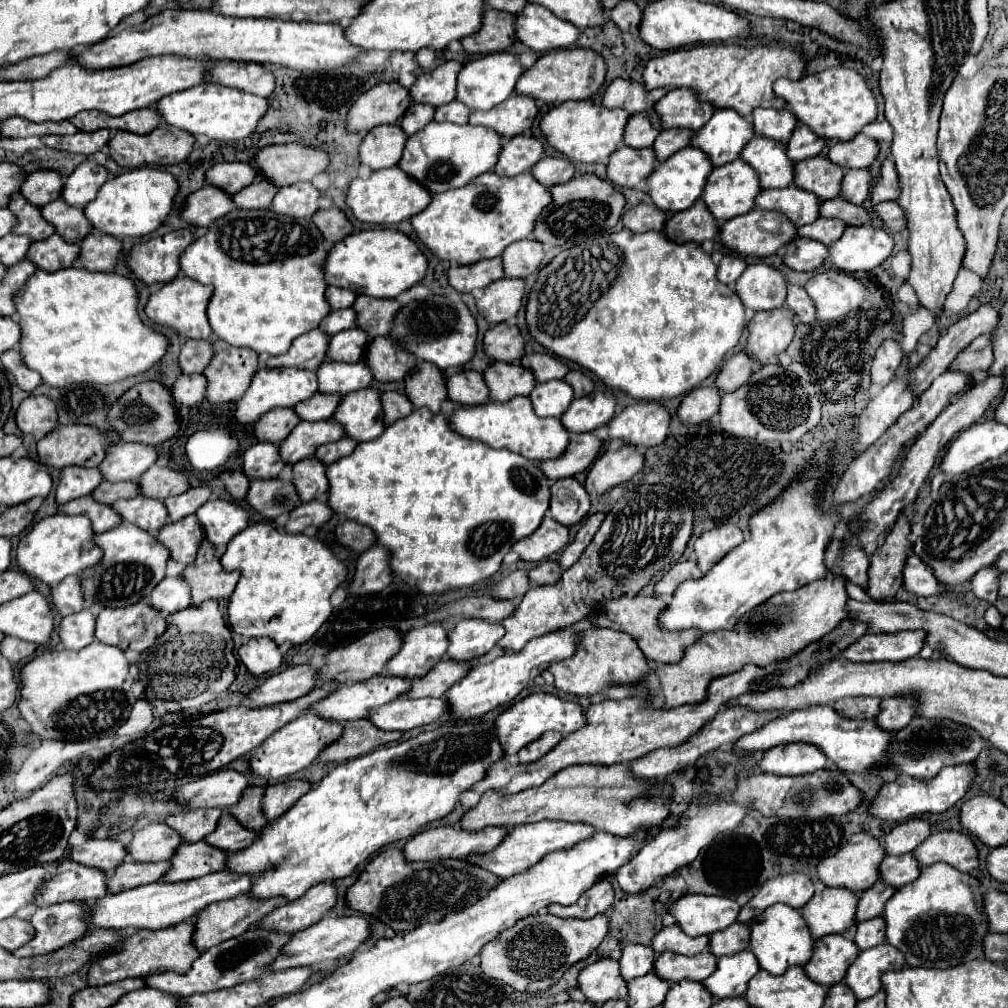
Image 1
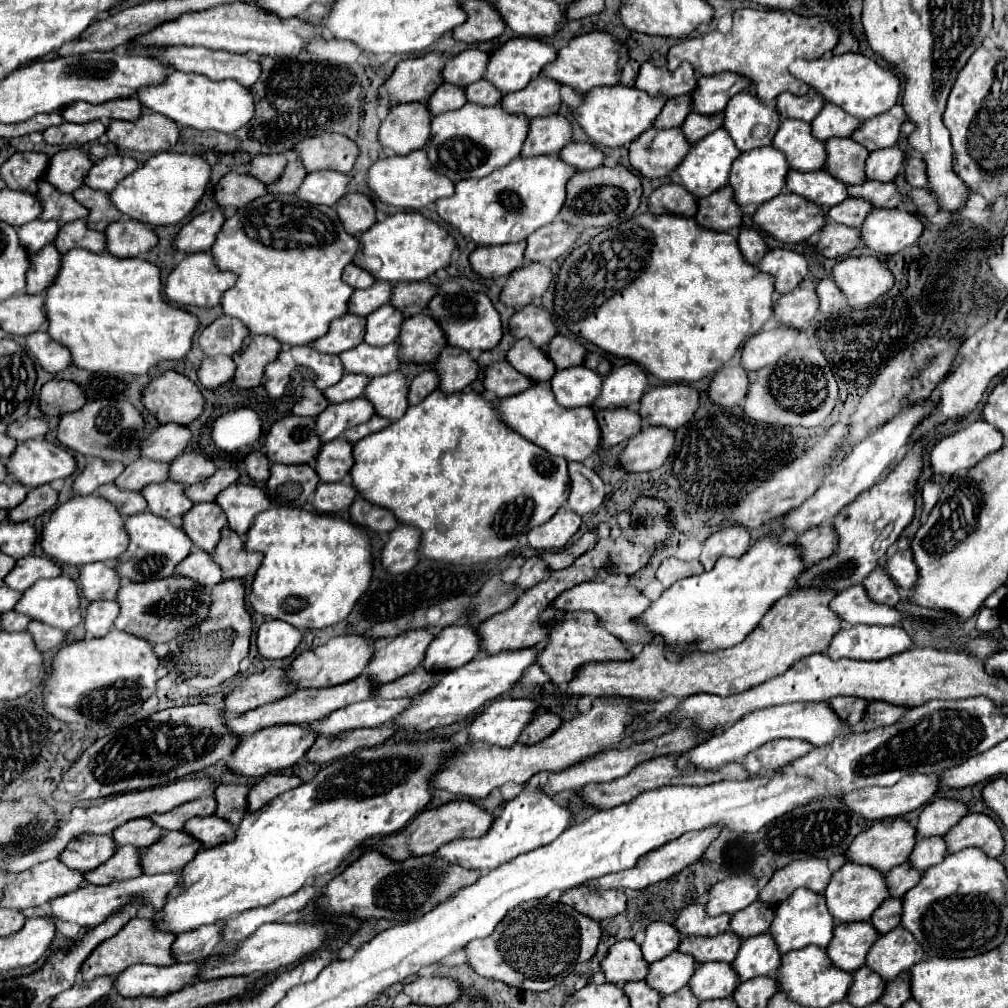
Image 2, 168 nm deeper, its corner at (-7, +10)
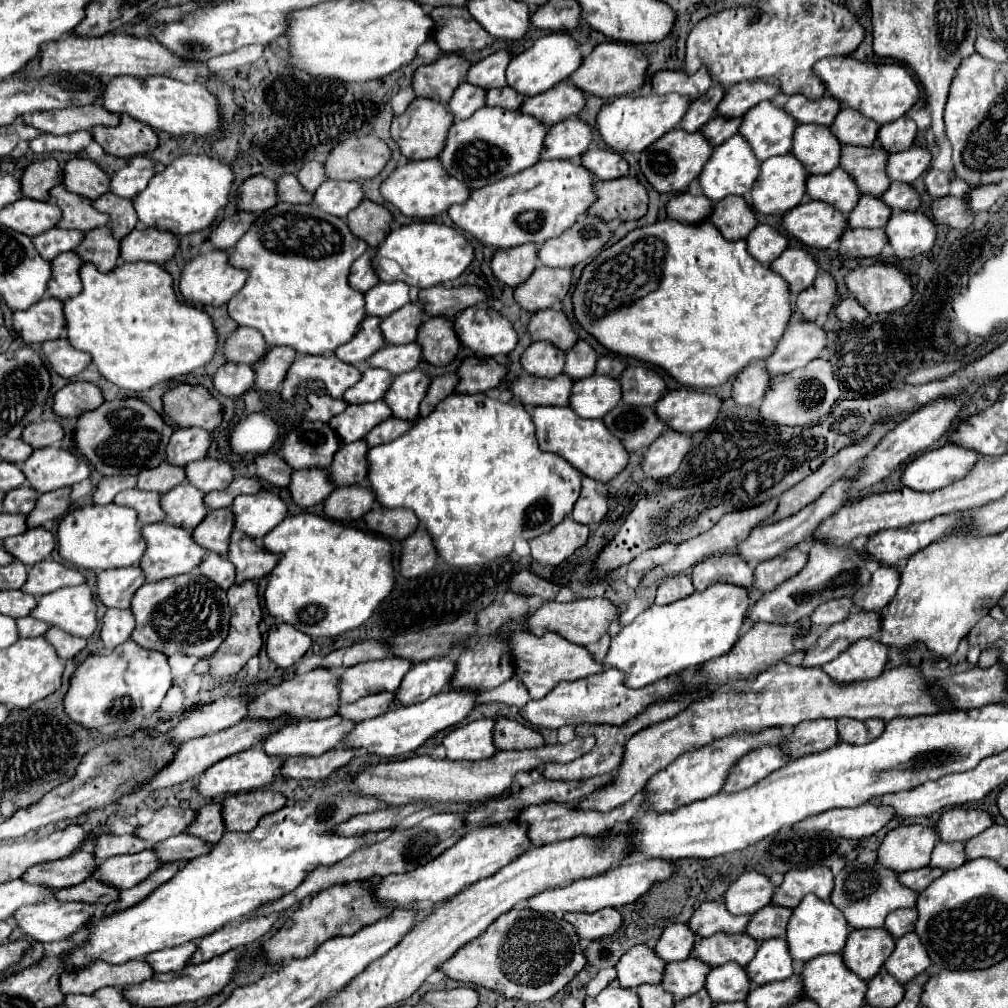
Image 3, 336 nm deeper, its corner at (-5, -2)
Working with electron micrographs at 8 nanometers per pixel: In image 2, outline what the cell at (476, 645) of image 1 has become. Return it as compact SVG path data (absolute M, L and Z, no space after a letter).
M453 624L441 630L441 634L429 644L423 660L423 668L429 672L449 672L465 666L479 652L481 638L469 624Z

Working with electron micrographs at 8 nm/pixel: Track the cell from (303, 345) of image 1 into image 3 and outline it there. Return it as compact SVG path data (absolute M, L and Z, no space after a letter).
M367 316L359 324L359 332L349 342L341 344L333 354L339 360L355 366L365 362L379 348L383 348L383 340L379 340L379 318Z

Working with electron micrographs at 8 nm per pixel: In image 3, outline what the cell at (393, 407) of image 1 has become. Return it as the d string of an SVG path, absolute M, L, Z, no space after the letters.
M447 372L443 376L433 378L433 382L427 388L427 394L419 406L419 416L427 416L433 412L433 408L439 404L439 400L447 398L449 394L455 392L455 384L457 384L457 376Z

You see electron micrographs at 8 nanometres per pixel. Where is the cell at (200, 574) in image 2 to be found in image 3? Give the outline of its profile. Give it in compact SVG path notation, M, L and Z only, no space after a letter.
M207 552L199 564L199 572L203 576L207 576L211 582L215 582L219 588L227 590L229 586L233 586L235 580L235 568L229 560L225 560L223 556L215 554L215 552Z

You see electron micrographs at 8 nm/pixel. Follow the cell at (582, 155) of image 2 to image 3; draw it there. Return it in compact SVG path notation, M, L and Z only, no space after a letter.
M591 146L581 156L581 166L593 172L599 180L615 180L627 174L627 162L619 152L601 150L597 146Z

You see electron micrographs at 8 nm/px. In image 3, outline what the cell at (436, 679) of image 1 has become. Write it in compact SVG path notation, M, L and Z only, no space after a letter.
M379 692L373 696L361 698L353 704L341 704L339 714L349 720L363 722L363 720L377 718L377 716L389 712L393 708L393 702L395 702L395 692Z

